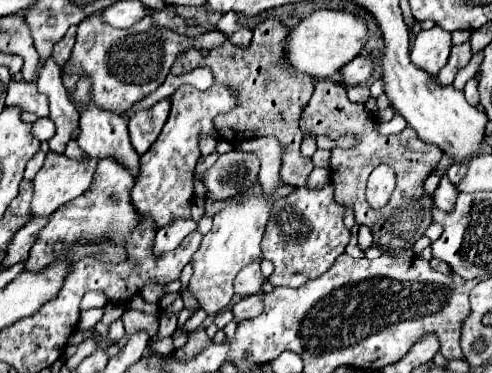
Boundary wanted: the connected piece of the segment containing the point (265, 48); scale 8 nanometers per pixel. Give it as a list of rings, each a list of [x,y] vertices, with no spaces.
[[[269,18],[253,30],[253,40],[247,50],[239,52],[239,48],[235,48],[231,42],[223,42],[221,46],[209,50],[207,58],[201,56],[199,50],[187,50],[179,58],[179,62],[171,68],[171,74],[181,76],[195,68],[209,66],[215,82],[227,86],[237,98],[237,106],[231,112],[219,114],[213,120],[219,138],[231,144],[241,144],[245,138],[255,138],[255,136],[279,138],[279,142],[285,148],[281,168],[287,168],[287,172],[293,172],[293,180],[297,188],[307,182],[307,176],[313,170],[311,160],[303,158],[299,152],[299,146],[303,140],[303,134],[299,130],[299,116],[303,108],[307,106],[315,84],[313,80],[307,80],[307,76],[299,76],[299,72],[291,72],[291,68],[283,68],[281,52],[283,52],[283,40],[287,38],[287,32],[289,30],[281,24],[281,20]]]

